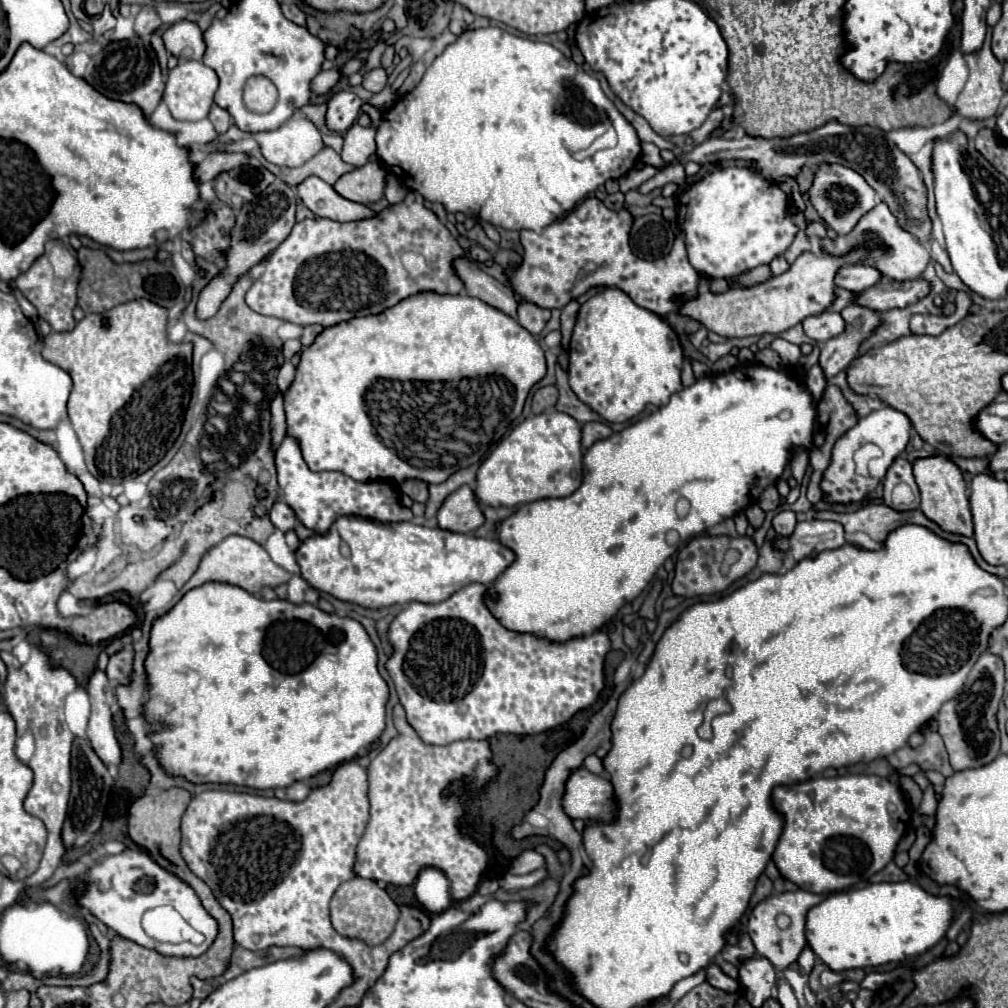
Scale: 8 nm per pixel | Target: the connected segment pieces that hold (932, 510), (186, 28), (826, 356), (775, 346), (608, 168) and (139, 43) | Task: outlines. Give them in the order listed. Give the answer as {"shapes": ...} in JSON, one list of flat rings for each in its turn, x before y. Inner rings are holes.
{"shapes":[[[939,454,939,456,915,458,913,476,921,490,921,510,927,514,927,518,937,522,947,532,973,536,973,520,971,520,971,510,969,510,967,484,965,484,961,468,949,456]],[[179,20,163,34,163,42,169,54,181,60,201,60,205,54,203,30,191,20]],[[857,304,847,306,841,312,841,316,847,322,847,330,843,334,827,340,821,350,821,356,819,356,819,364,825,370,827,378,845,370,857,358,857,352,859,352,859,346,863,344,863,340,869,338,871,332,881,326,879,312,875,312,871,308,857,306],[855,316,863,318,863,324,859,328,855,326,855,320,853,320]],[[776,337,770,344,770,347,781,355,781,360,786,365,795,365,801,357,800,346]],[[497,26,479,28,479,30,465,30,457,38,457,42,449,44,443,50,443,54,439,54,433,60,433,64,423,74,421,82,409,94,405,94,401,100,395,102,395,106,383,116,383,122,377,130,377,156,389,168,389,172,395,174,405,184,405,188,419,192,429,202,443,204,445,210,451,214,463,212,467,216,491,222,491,224,505,228,505,230,535,230,535,232,543,230,545,226,549,226,557,218,571,212,579,202,583,202,587,196,591,196,609,178,617,180,617,178,625,176,639,160,639,154,641,154,641,140,637,138,635,128,623,118,623,114,615,108,615,104,603,94,597,78,587,74,571,58,565,58,555,46,545,44,545,42,533,42,527,38,519,38,515,34,509,34,507,30,497,28],[611,126,615,128,615,132,619,136,617,146,597,150,595,154,591,154,591,158,585,158,581,162,577,162,573,158,575,152,581,152,587,146,591,146,591,142,595,138,599,138,601,134,605,134]],[[141,38,107,44,101,52,91,56,83,78,107,98,121,100,121,102,135,102,143,110,143,114,147,114,147,118,153,114,153,110,161,102,163,88,165,88,157,54,151,48,151,44,145,44]]]}

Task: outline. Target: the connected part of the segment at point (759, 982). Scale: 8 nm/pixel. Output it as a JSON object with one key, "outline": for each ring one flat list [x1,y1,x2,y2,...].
{"outline":[[747,958,739,966,739,984,743,986,745,998,753,1006,761,1006,771,998,771,988,775,986,775,970,767,958]]}

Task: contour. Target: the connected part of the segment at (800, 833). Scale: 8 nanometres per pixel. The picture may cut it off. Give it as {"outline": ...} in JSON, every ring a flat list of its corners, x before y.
{"outline":[[846,773,833,778,819,776,791,786,777,786,773,790,773,802,775,808,785,816,785,828,773,852,773,862,787,880,795,882,801,890,811,890,813,894,837,892,855,886,885,868,893,858,897,842,901,840,909,822,907,802,903,800,899,784,875,774]]}

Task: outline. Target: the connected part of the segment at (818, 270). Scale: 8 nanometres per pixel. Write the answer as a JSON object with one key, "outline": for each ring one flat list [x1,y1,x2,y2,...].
{"outline":[[865,232,865,244,855,246,843,256,831,256,821,252,819,256,813,252,803,252,789,266,787,272,775,276,763,284,751,288,731,288,725,294,713,294,709,290,699,292,699,298,685,302,681,306,681,314,701,322,707,330,717,332,725,338,743,338,743,336,761,336,761,334,781,334,791,326,799,324,803,318,825,312,835,302,835,274,845,264,859,264,871,252,871,236]]}

